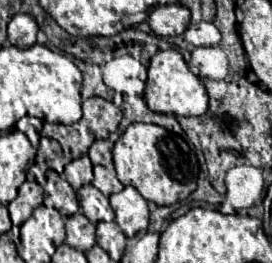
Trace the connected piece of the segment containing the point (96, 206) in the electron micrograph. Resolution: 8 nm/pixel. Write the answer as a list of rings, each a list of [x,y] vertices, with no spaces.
[[[92,184],[82,186],[82,188],[78,190],[78,200],[80,200],[82,214],[84,214],[92,224],[112,222],[112,220],[114,220],[114,210],[112,210],[108,198],[106,198],[98,188],[94,188]]]

